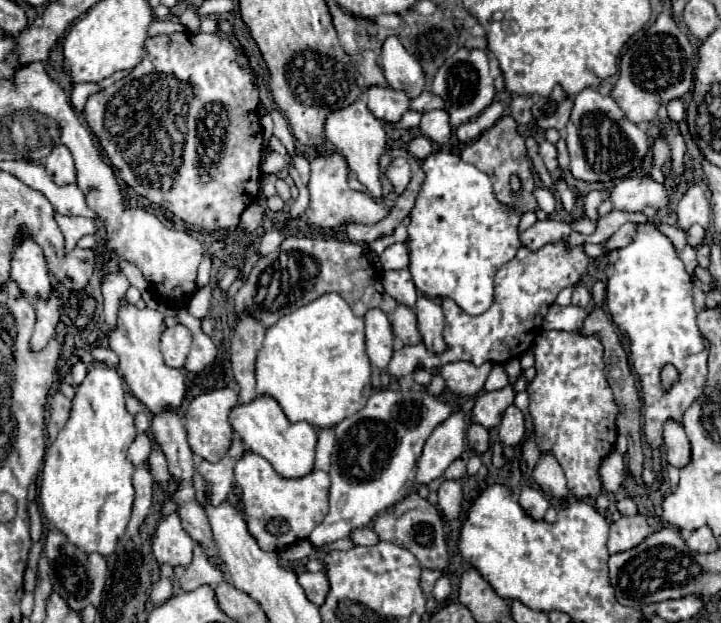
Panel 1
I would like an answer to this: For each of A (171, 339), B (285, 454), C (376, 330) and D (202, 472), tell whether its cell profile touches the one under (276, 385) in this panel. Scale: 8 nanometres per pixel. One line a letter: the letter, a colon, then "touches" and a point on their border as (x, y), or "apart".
A: apart
B: touches (285, 414)
C: touches (365, 344)
D: apart

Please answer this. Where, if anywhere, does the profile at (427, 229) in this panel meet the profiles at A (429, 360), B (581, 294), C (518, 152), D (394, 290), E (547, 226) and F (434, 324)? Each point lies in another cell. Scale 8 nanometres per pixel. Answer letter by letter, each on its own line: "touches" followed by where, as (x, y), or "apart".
A: touches (493, 291)
B: apart
C: touches (490, 182)
D: touches (413, 281)
E: touches (520, 238)
F: touches (429, 296)

